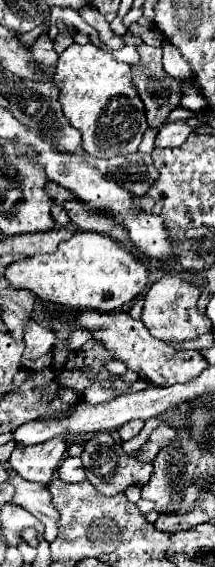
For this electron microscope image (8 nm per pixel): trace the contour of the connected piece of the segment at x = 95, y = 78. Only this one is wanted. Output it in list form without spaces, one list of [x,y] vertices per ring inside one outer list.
[[[72,43],[58,59],[54,71],[58,101],[68,123],[82,133],[82,149],[92,157],[114,157],[120,153],[136,153],[146,125],[144,105],[130,83],[130,65],[118,63],[100,47]]]

